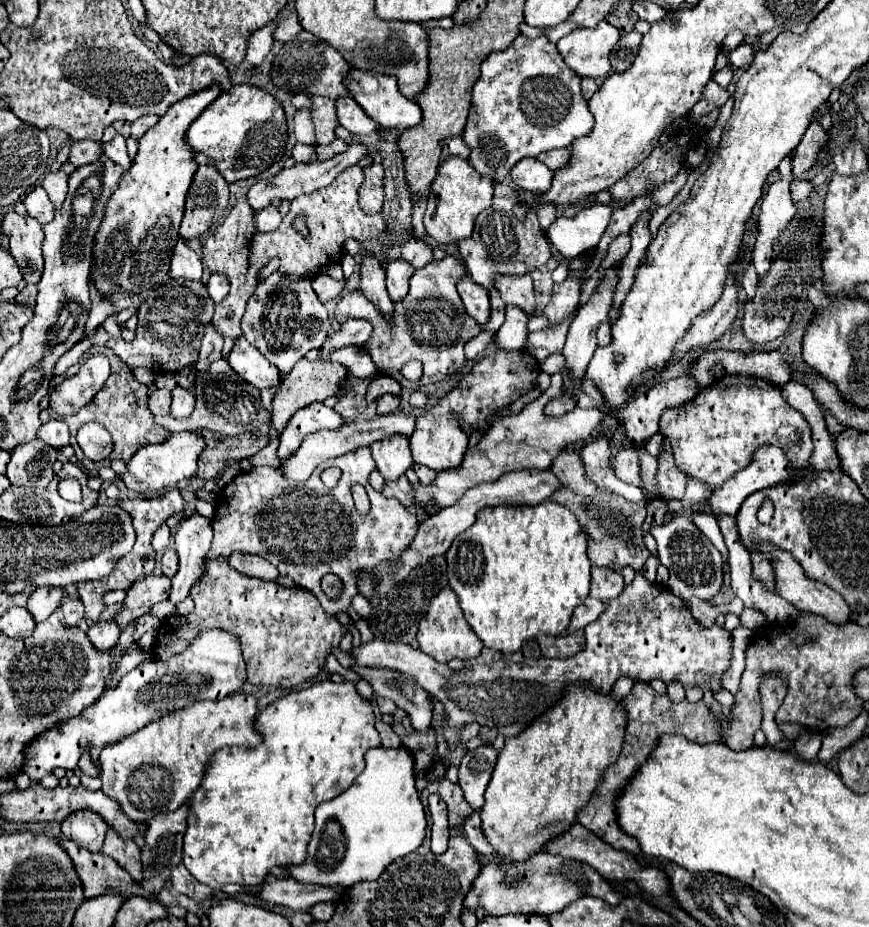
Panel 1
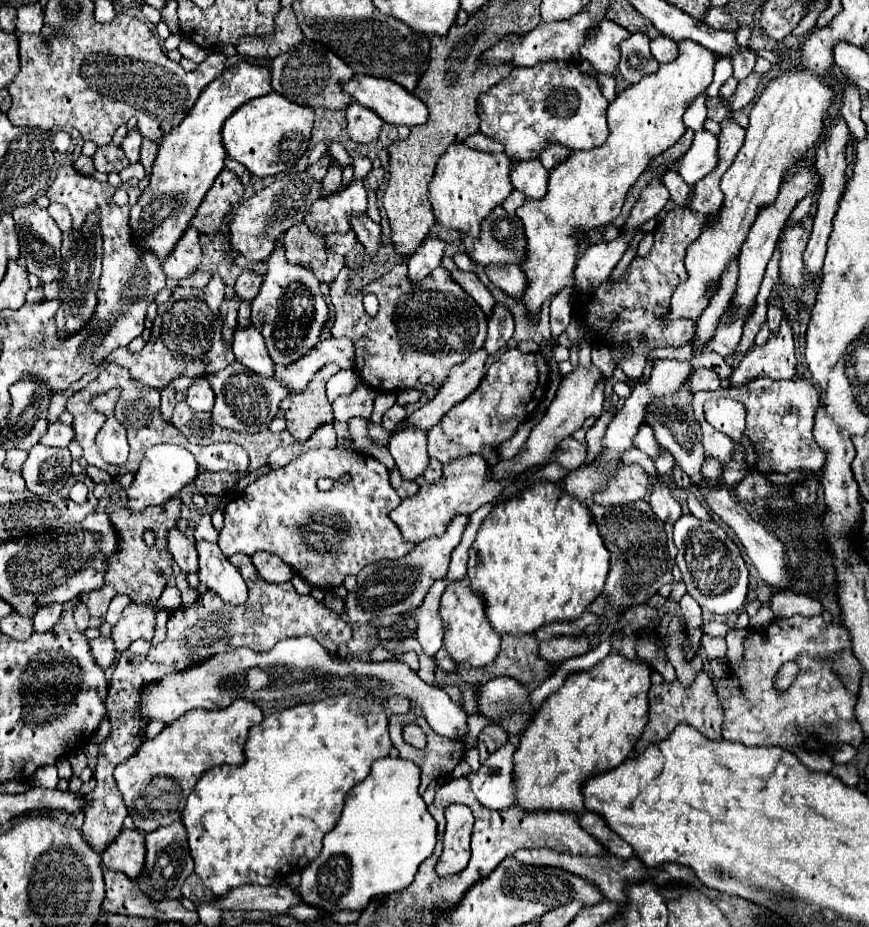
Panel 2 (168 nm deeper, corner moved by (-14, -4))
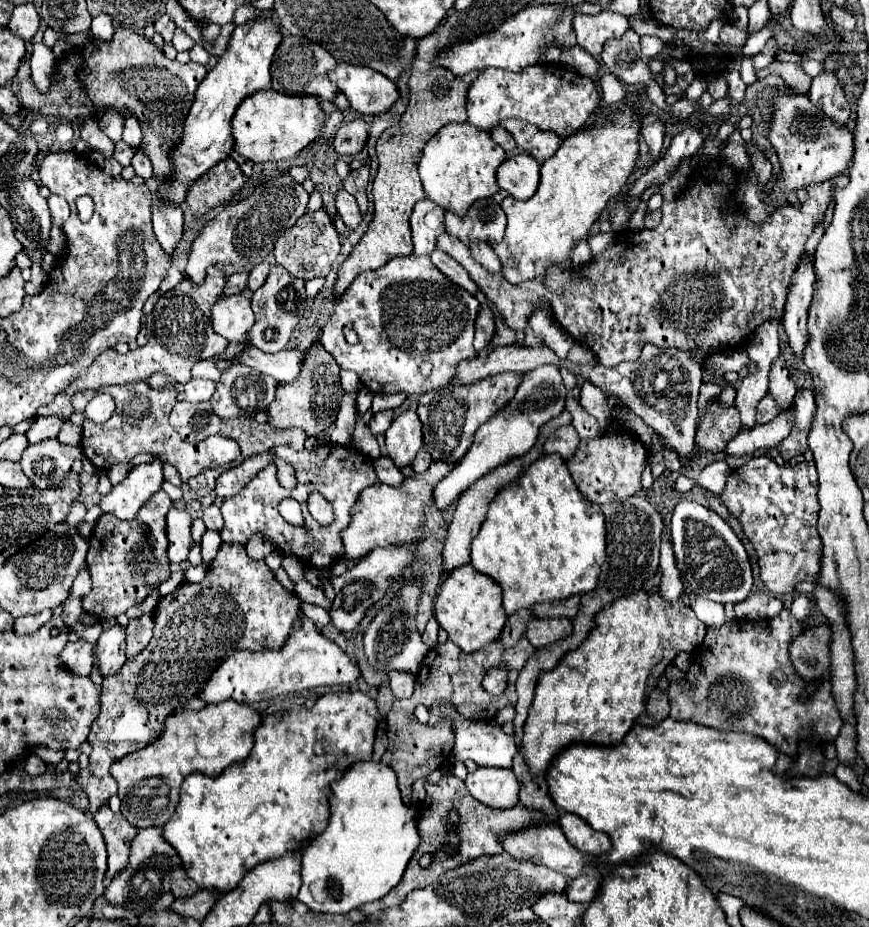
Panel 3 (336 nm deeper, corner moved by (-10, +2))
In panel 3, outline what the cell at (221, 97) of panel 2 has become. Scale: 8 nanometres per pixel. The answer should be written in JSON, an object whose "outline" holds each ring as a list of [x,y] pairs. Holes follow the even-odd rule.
{"outline":[[[254,19],[244,25],[238,25],[232,33],[232,39],[228,43],[228,51],[220,55],[214,69],[208,71],[202,85],[196,89],[196,97],[192,103],[192,109],[184,121],[182,139],[170,149],[168,157],[174,165],[174,173],[160,183],[158,187],[158,199],[168,199],[168,203],[184,203],[190,185],[202,177],[202,173],[208,173],[210,167],[226,159],[232,151],[234,139],[230,129],[230,119],[234,111],[238,109],[240,101],[248,95],[270,89],[270,63],[276,47],[280,45],[280,25],[276,19]]]}

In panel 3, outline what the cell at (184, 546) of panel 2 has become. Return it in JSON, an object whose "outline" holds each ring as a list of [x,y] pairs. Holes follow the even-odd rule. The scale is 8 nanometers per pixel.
{"outline":[[[170,509],[168,513],[168,559],[170,561],[186,561],[190,549],[194,547],[194,541],[190,537],[190,525],[192,517],[186,511]]]}

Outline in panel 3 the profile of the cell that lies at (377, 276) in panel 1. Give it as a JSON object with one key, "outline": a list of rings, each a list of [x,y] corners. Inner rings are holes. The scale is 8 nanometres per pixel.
{"outline":[[[340,189],[336,195],[336,211],[350,231],[362,223],[362,213],[356,205],[356,199],[346,189]]]}

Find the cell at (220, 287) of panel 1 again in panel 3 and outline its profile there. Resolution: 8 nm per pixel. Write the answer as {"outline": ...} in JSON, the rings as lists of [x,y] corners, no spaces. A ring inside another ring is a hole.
{"outline":[[[256,265],[248,277],[248,289],[256,291],[266,281],[266,277],[268,277],[268,265]]]}

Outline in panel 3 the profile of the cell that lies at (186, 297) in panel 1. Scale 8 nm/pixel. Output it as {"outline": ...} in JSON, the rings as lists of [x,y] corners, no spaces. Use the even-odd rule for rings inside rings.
{"outline":[[[210,265],[206,269],[206,279],[202,285],[196,285],[196,283],[184,279],[172,291],[160,295],[152,313],[148,315],[146,345],[142,345],[136,351],[130,351],[126,355],[120,355],[116,349],[108,349],[106,353],[98,355],[98,359],[90,365],[86,375],[72,381],[62,393],[58,393],[58,397],[50,405],[42,405],[42,409],[38,409],[38,415],[40,417],[58,415],[60,419],[68,419],[74,413],[70,397],[76,391],[98,389],[102,385],[122,385],[122,383],[146,381],[154,373],[166,373],[172,381],[182,383],[182,385],[188,383],[190,369],[196,361],[214,357],[228,347],[228,341],[224,337],[218,337],[218,333],[214,333],[214,327],[212,327],[212,305],[218,301],[224,283],[226,283],[224,273],[216,265]]]}

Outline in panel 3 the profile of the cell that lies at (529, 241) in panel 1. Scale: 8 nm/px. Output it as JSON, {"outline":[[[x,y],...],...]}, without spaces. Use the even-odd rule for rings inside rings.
{"outline":[[[478,199],[464,217],[446,211],[446,233],[470,243],[500,243],[506,231],[506,213],[494,199]]]}

